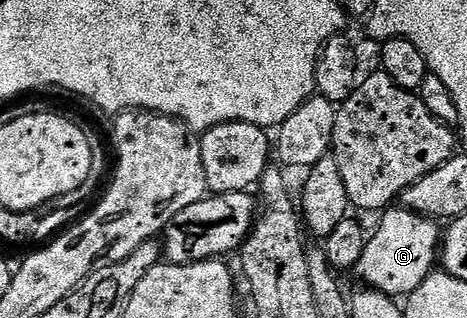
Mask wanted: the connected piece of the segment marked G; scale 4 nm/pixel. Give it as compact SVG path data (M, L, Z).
M388 209L379 216L380 228L368 240L362 253L362 261L354 269L365 288L380 291L393 297L411 296L422 281L438 267L438 256L442 251L442 227L437 220L419 215L407 209Z

